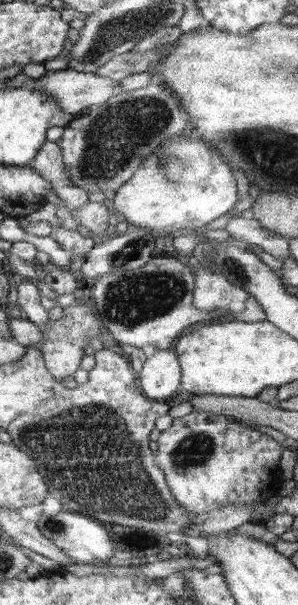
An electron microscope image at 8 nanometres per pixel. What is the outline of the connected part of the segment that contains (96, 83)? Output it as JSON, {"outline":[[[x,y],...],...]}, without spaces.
{"outline":[[[72,69],[58,70],[57,72],[47,72],[41,78],[37,78],[33,82],[35,89],[43,89],[47,95],[51,95],[55,101],[58,101],[58,106],[62,111],[78,115],[94,106],[104,105],[108,103],[111,97],[114,97],[120,92],[119,81],[100,77],[95,72],[80,73]]]}

